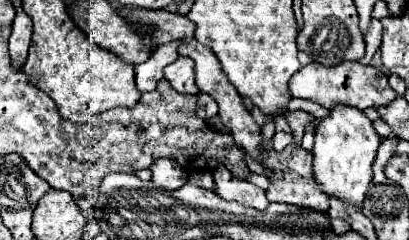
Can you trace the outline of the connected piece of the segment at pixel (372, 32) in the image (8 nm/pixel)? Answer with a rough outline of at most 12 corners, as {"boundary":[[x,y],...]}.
{"boundary":[[371,20],[367,32],[363,34],[367,52],[373,58],[381,44],[379,20]]}

